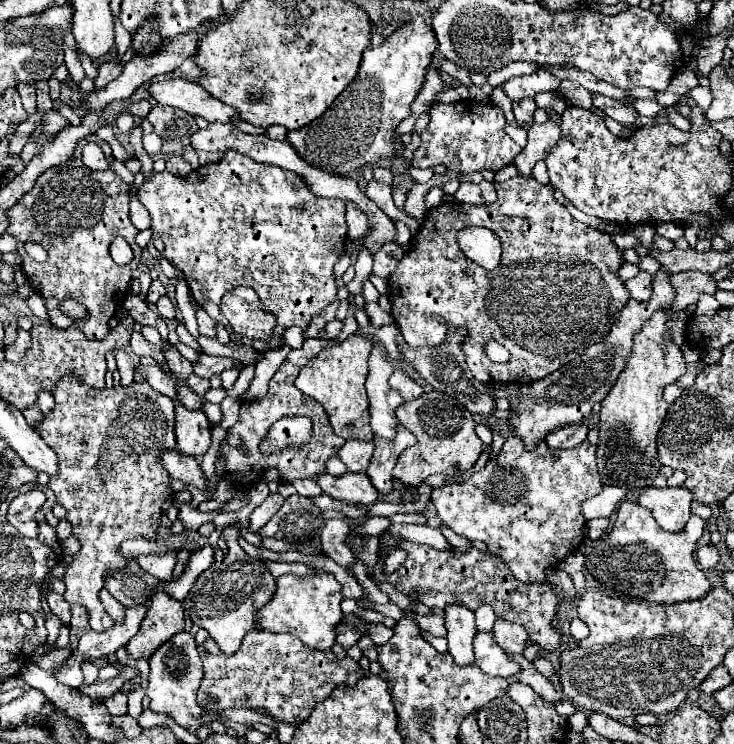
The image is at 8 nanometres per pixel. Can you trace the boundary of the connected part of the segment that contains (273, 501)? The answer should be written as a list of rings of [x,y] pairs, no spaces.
[[[270,494],[250,516],[250,532],[258,532],[278,510],[280,506],[284,504],[284,498],[280,494]]]

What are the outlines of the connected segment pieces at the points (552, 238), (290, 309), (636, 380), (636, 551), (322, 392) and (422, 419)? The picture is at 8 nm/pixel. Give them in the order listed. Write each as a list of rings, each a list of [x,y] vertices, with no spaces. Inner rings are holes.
[[[518,174],[506,182],[496,182],[498,200],[494,204],[470,206],[442,202],[426,214],[418,234],[410,240],[410,248],[388,278],[392,316],[412,348],[444,342],[446,326],[434,320],[434,316],[440,314],[448,322],[468,328],[468,340],[461,348],[474,378],[486,384],[530,384],[552,374],[560,366],[566,366],[572,358],[584,354],[592,342],[600,342],[608,336],[612,322],[616,322],[616,314],[620,314],[630,298],[616,274],[622,266],[622,252],[608,234],[576,222],[566,206],[552,198],[552,192],[554,186],[544,186],[532,176]],[[468,226],[484,226],[500,238],[502,260],[498,268],[484,270],[460,250],[456,244],[456,232]],[[488,340],[498,340],[510,350],[512,358],[508,364],[494,364],[488,360],[484,352],[484,342]]]
[[[228,150],[220,162],[214,162],[214,164],[208,164],[208,166],[200,166],[200,168],[196,168],[192,174],[188,174],[188,176],[172,176],[168,170],[164,170],[164,172],[154,172],[152,178],[142,184],[140,194],[138,194],[138,200],[142,202],[142,206],[148,210],[150,218],[152,218],[152,224],[150,224],[150,228],[152,228],[152,238],[150,238],[150,242],[148,242],[148,252],[150,252],[154,258],[162,258],[162,256],[164,256],[166,260],[170,260],[174,266],[178,266],[178,268],[184,272],[186,282],[188,282],[188,286],[190,286],[190,292],[192,292],[194,300],[196,300],[214,320],[224,324],[230,333],[231,340],[248,342],[248,344],[252,344],[254,348],[258,348],[260,352],[274,350],[274,348],[283,346],[282,339],[280,338],[283,331],[290,328],[290,326],[300,326],[300,328],[306,330],[306,328],[310,326],[312,318],[314,318],[316,314],[320,314],[328,304],[332,304],[332,302],[336,300],[336,290],[338,290],[338,288],[336,288],[336,280],[334,280],[334,274],[332,274],[332,266],[334,266],[334,262],[342,256],[344,244],[346,244],[346,232],[348,232],[346,218],[344,218],[346,206],[344,206],[342,200],[316,198],[296,174],[292,174],[292,172],[288,172],[288,170],[282,170],[282,168],[278,168],[278,166],[268,166],[268,164],[254,162],[252,158],[248,158],[248,156],[244,156],[244,154],[238,154],[236,150]],[[298,202],[304,202],[304,208],[302,208],[302,210],[296,210],[296,204],[298,204]],[[224,284],[230,286],[230,288],[234,288],[234,286],[250,286],[250,288],[254,288],[256,294],[258,294],[258,298],[262,298],[264,308],[268,306],[268,310],[270,310],[272,314],[276,314],[276,318],[280,318],[280,320],[278,320],[278,326],[276,326],[276,332],[279,333],[274,333],[268,342],[259,340],[251,341],[246,337],[243,338],[233,333],[227,320],[222,315],[222,312],[220,312],[220,300],[222,300],[222,296],[224,296]]]
[[[696,270],[672,274],[670,282],[676,290],[674,302],[670,304],[670,308],[658,310],[634,334],[634,346],[626,362],[626,368],[618,376],[608,396],[600,402],[602,404],[600,422],[598,422],[600,438],[596,444],[598,472],[602,484],[620,486],[626,488],[628,492],[638,492],[644,486],[652,484],[662,468],[656,450],[656,436],[668,410],[668,404],[662,398],[662,390],[664,386],[676,382],[686,372],[682,350],[672,342],[668,322],[672,322],[676,314],[682,312],[686,306],[696,304],[698,294],[714,294],[718,290],[716,280],[710,278],[710,274],[696,272]]]
[[[630,500],[622,502],[610,534],[600,540],[584,542],[582,554],[586,556],[586,570],[600,584],[610,590],[614,588],[628,598],[656,604],[676,604],[704,598],[704,594],[710,592],[710,582],[706,574],[694,564],[692,552],[705,527],[706,521],[692,514],[686,530],[680,534],[670,534],[656,524],[650,510]]]
[[[352,334],[344,342],[340,342],[338,346],[326,348],[318,356],[314,356],[300,370],[300,374],[296,378],[296,388],[324,406],[330,426],[344,440],[354,438],[354,440],[368,442],[374,438],[374,434],[370,430],[368,396],[366,396],[366,388],[364,388],[364,380],[368,374],[370,350],[372,350],[372,344],[368,338]]]
[[[426,392],[420,398],[402,404],[398,410],[398,422],[406,426],[418,442],[410,446],[410,450],[400,454],[398,466],[394,468],[394,486],[392,494],[388,494],[384,500],[388,502],[400,502],[404,490],[412,490],[412,504],[418,502],[418,486],[428,480],[428,476],[434,474],[444,474],[452,476],[458,472],[464,472],[472,468],[482,452],[482,440],[474,432],[474,418],[472,414],[452,396],[442,394],[442,392]]]

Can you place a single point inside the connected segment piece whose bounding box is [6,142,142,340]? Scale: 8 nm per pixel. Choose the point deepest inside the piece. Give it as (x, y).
(74, 212)

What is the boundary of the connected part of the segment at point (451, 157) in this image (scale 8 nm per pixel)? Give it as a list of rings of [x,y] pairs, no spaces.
[[[490,100],[478,102],[454,102],[454,104],[432,104],[428,128],[420,136],[420,146],[412,158],[412,166],[416,168],[432,168],[436,164],[444,164],[454,172],[480,172],[500,168],[512,164],[512,160],[520,154],[520,146],[504,132],[506,120],[502,108],[492,104]]]

